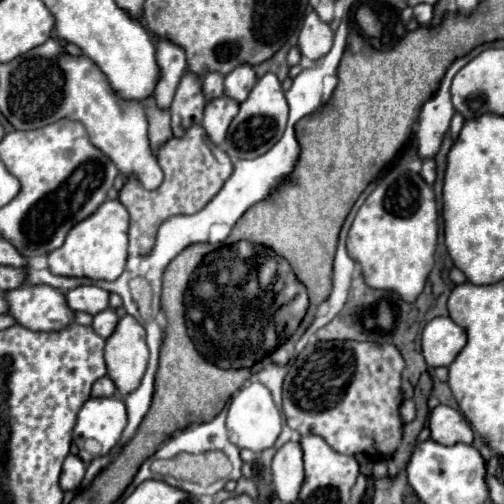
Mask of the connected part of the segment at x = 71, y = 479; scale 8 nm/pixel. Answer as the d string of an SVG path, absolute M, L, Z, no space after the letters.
M66 456L64 466L62 466L62 474L60 474L60 488L62 490L76 490L84 478L84 462L78 456Z

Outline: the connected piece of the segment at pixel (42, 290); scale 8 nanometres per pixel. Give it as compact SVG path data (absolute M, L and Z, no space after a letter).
M22 286L6 292L10 314L30 330L58 332L74 322L66 294L52 286Z

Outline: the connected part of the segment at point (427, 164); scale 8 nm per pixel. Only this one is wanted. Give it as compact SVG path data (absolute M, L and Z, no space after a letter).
M428 158L428 160L422 162L420 176L426 180L426 184L434 184L434 178L436 178L436 164L434 164L432 158Z

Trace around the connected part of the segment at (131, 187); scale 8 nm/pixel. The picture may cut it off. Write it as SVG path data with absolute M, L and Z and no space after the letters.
M192 126L184 138L168 140L160 148L158 164L164 170L164 182L156 190L146 190L134 176L120 190L118 200L130 212L130 256L146 256L152 252L160 224L172 216L202 210L234 170L228 154L210 142L202 126Z

